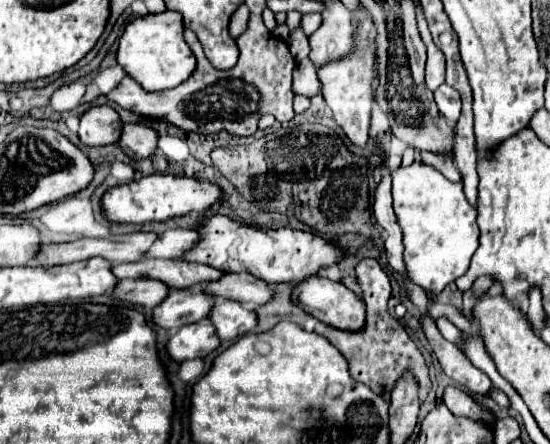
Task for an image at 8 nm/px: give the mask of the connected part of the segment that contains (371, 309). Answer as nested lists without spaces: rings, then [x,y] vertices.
[[[364,259],[356,267],[356,277],[362,287],[362,299],[366,303],[366,329],[362,333],[346,333],[346,331],[334,329],[330,325],[316,323],[314,331],[320,333],[322,337],[326,337],[334,347],[340,349],[340,353],[346,357],[346,361],[350,365],[350,375],[356,381],[368,385],[374,393],[388,395],[392,391],[392,387],[396,385],[398,377],[406,369],[410,369],[416,375],[420,389],[428,389],[430,379],[428,379],[428,367],[424,363],[422,353],[418,351],[414,341],[408,337],[408,333],[400,325],[400,321],[396,317],[392,317],[386,309],[386,303],[392,293],[388,273],[382,269],[382,265],[376,259]]]

